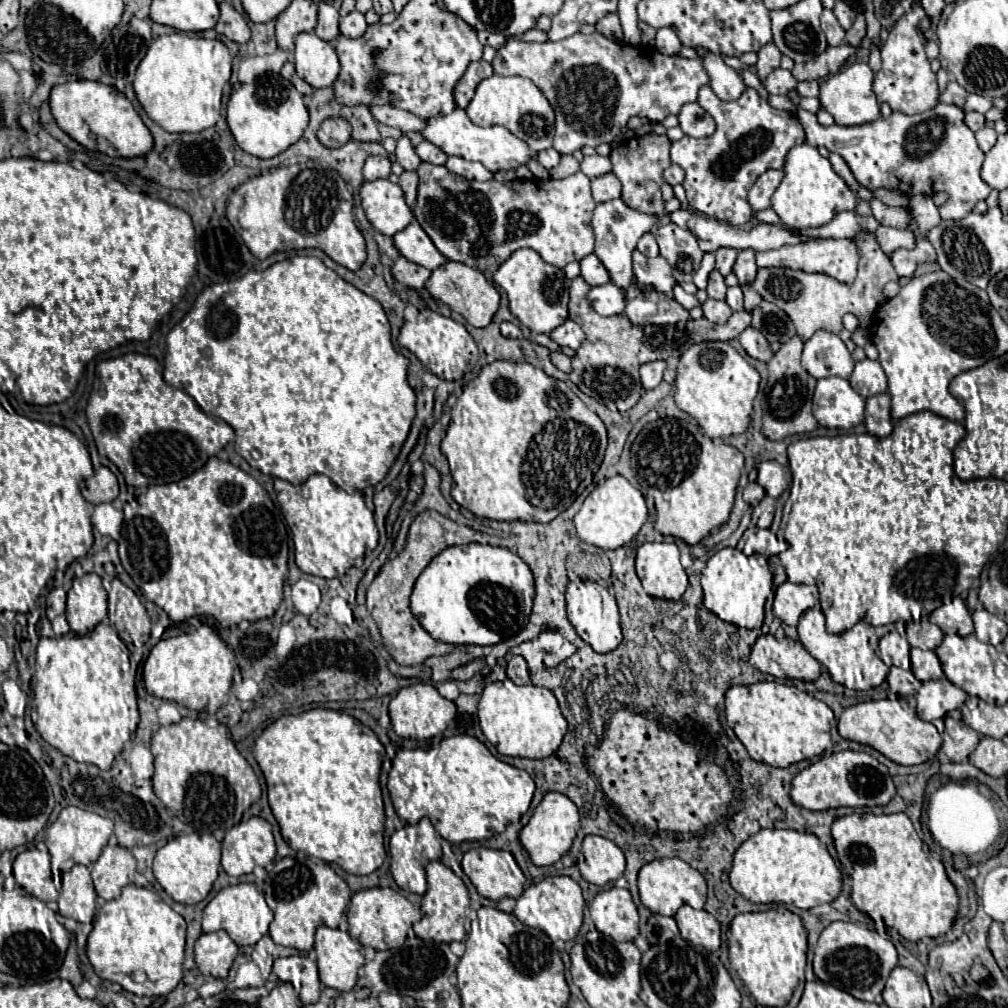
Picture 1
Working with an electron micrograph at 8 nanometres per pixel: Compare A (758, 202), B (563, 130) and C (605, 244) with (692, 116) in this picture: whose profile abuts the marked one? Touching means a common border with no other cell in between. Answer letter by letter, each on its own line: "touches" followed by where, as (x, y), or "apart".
A: apart
B: touches (684, 105)
C: apart

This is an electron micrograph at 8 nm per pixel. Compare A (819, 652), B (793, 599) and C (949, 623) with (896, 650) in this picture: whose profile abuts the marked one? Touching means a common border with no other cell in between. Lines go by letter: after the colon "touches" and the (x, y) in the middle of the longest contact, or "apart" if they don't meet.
A: touches (879, 657)
B: apart
C: apart

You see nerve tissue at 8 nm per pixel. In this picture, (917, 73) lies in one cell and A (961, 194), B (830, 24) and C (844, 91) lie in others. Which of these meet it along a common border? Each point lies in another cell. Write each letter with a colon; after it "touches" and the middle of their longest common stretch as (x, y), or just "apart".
A: touches (915, 113)
B: apart
C: touches (873, 89)

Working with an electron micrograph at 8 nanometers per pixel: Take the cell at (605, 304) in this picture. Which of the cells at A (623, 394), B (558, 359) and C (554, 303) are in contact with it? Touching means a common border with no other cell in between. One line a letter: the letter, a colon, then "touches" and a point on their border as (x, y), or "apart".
A: touches (595, 309)
B: apart
C: apart

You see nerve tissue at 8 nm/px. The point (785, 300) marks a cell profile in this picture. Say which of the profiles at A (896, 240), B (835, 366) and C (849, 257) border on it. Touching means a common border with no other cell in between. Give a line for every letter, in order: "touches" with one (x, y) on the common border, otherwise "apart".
A: touches (879, 245)
B: touches (822, 329)
C: touches (819, 272)

